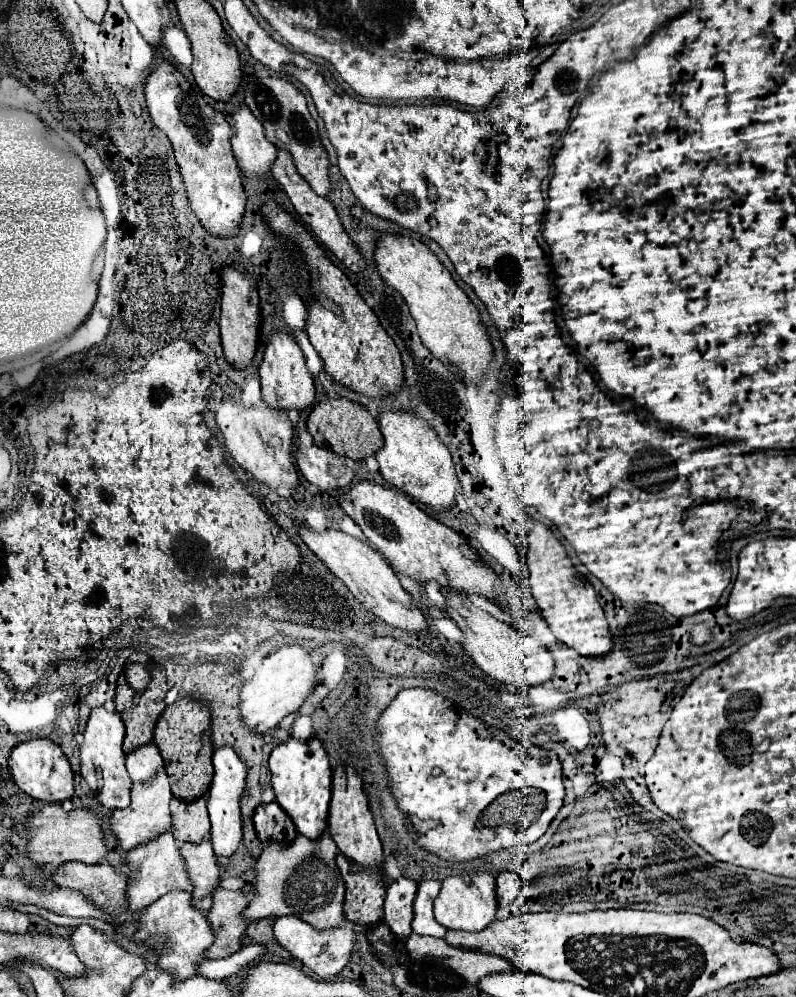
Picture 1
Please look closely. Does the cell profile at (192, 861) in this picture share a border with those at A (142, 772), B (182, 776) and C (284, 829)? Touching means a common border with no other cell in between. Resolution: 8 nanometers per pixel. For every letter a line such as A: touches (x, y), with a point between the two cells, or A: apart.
A: apart
B: apart
C: apart

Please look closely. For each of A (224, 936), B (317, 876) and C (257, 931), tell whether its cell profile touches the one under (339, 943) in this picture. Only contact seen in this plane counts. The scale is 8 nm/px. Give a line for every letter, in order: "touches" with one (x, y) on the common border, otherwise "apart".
A: apart
B: touches (309, 923)
C: touches (278, 941)

